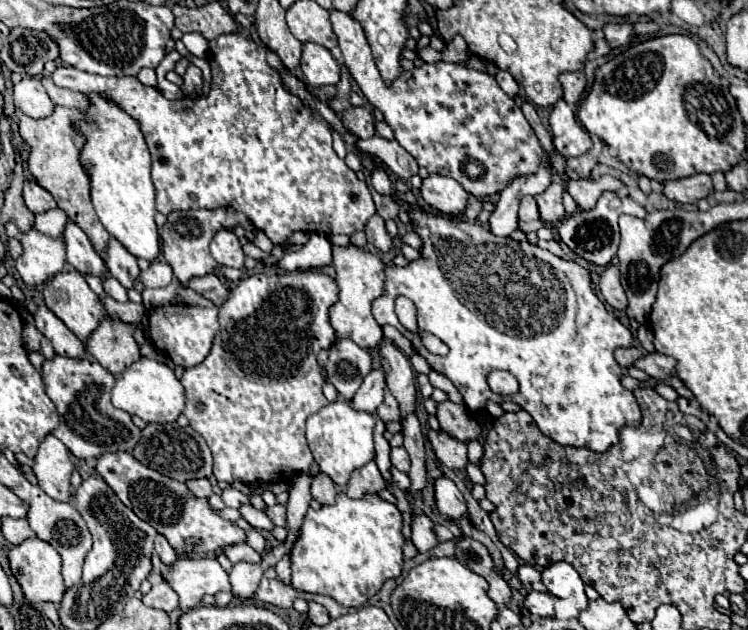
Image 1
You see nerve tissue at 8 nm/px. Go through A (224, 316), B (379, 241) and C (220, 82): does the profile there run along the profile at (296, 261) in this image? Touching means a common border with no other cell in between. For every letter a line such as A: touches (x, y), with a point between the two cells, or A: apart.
A: touches (301, 270)
B: apart
C: touches (320, 233)

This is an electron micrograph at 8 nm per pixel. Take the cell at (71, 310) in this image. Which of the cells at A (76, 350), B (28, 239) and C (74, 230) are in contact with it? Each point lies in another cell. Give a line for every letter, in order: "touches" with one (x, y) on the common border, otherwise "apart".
A: touches (62, 321)
B: touches (53, 276)
C: touches (76, 270)

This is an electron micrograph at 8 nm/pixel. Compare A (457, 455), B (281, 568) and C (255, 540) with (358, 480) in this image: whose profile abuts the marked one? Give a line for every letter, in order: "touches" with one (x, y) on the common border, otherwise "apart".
A: apart
B: apart
C: apart

